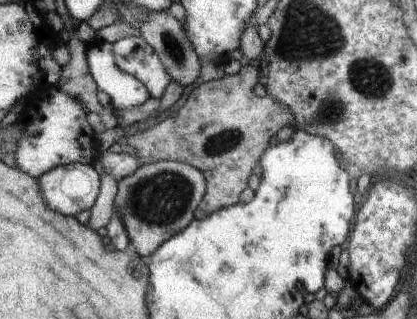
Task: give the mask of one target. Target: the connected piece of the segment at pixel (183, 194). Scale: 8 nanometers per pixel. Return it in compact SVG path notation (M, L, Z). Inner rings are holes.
M173 160L142 164L135 173L119 181L113 206L121 211L133 245L131 252L148 260L160 245L181 233L195 219L194 211L202 202L206 187L204 175L198 169Z

